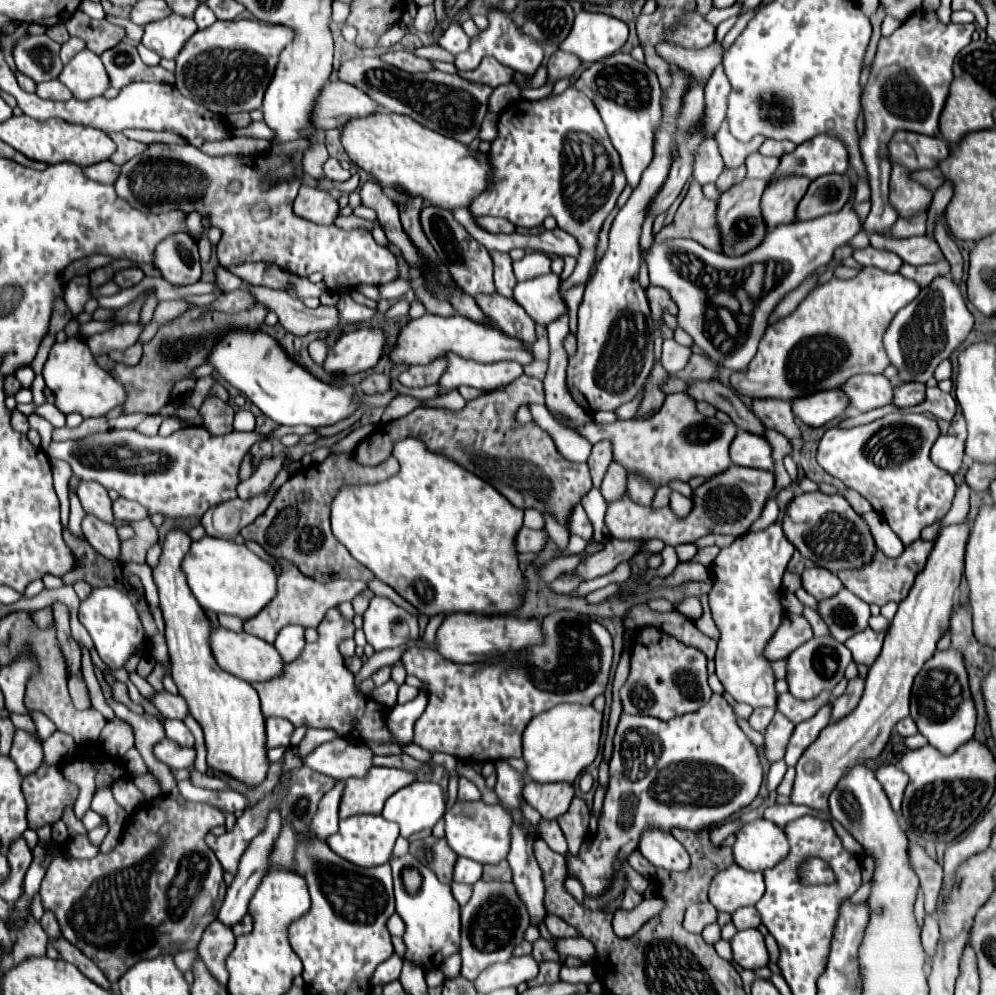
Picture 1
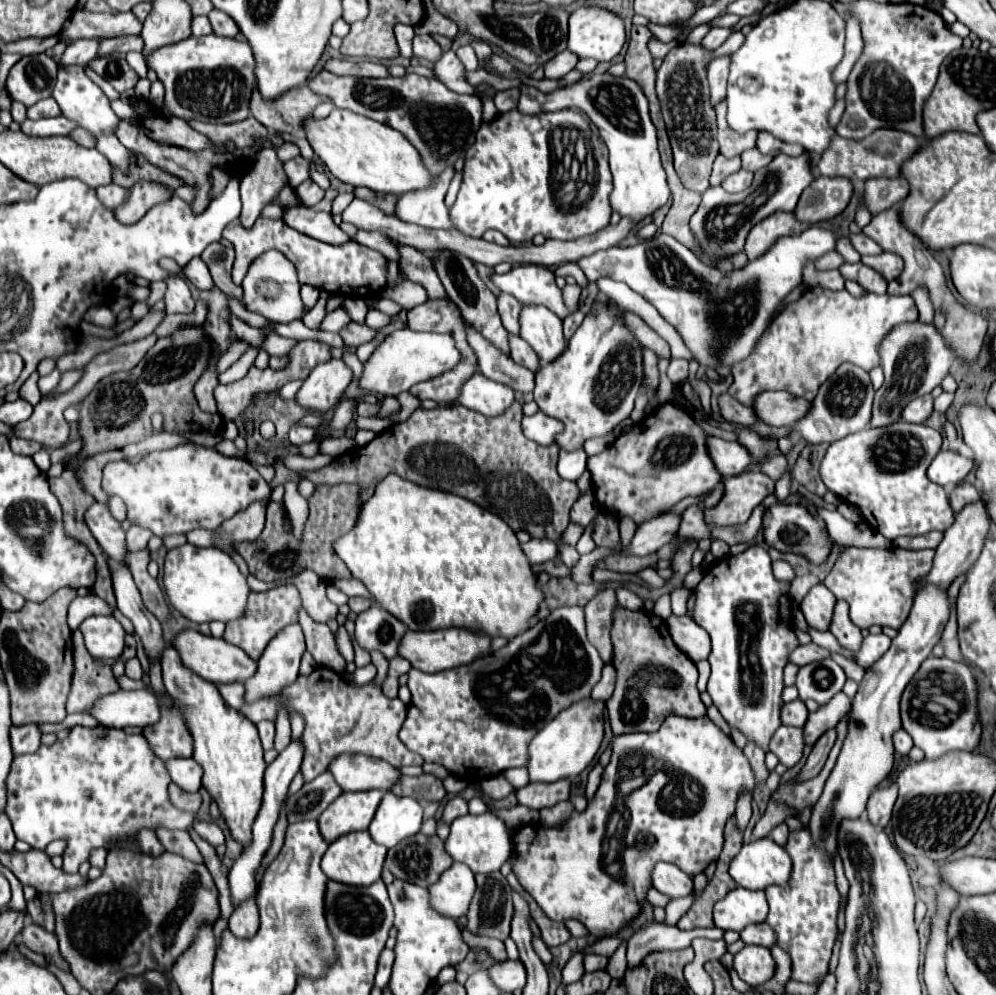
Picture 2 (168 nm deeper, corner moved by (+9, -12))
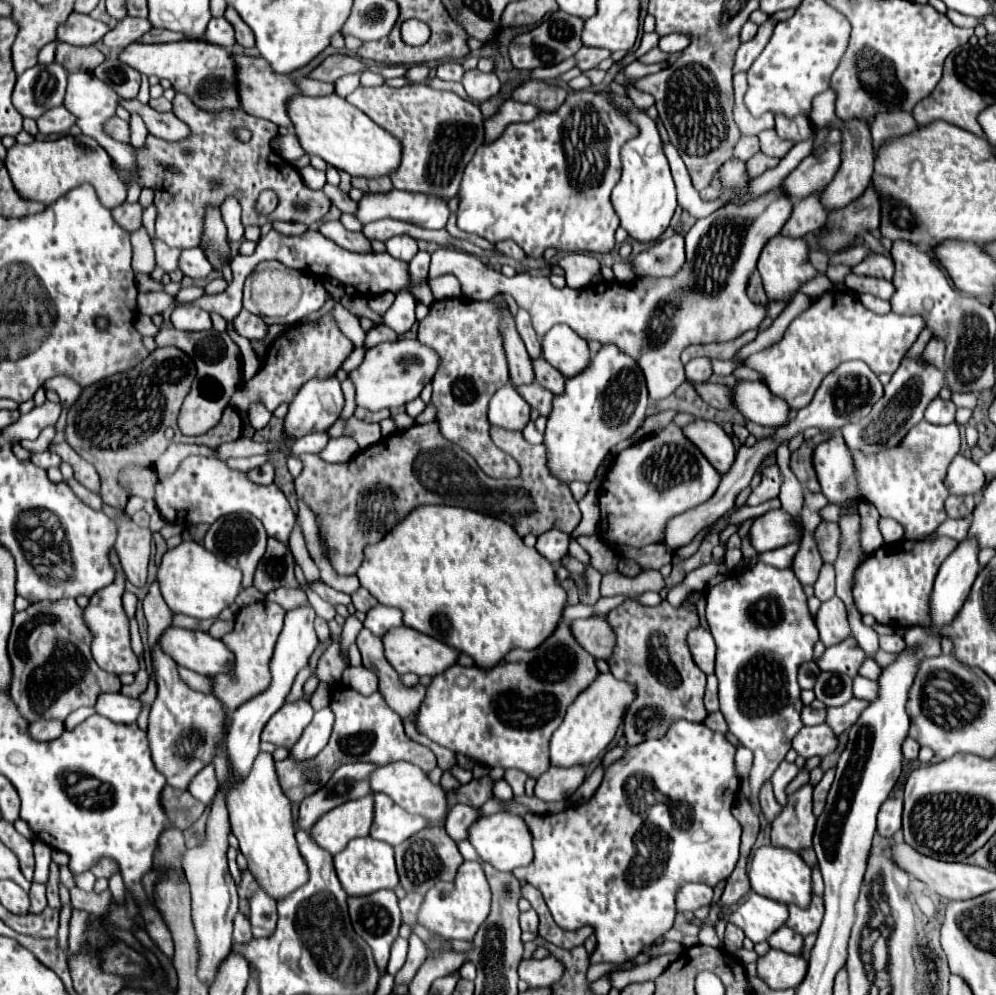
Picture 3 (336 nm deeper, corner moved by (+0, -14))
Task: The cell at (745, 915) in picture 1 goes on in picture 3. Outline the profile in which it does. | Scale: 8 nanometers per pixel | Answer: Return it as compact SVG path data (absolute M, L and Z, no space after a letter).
M786 926L778 928L766 942L770 944L770 948L778 948L778 950L788 952L788 954L800 954L802 952L802 936L794 934Z

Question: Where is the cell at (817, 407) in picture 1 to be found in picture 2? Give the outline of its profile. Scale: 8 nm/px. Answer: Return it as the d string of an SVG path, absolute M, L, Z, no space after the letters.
M761 392L753 398L755 416L769 426L791 426L799 416L805 416L809 402L795 398L789 392Z

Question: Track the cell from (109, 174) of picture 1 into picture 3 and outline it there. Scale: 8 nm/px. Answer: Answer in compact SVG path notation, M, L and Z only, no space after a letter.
M124 202L122 206L112 208L112 216L124 230L134 232L142 224L142 206L140 206L140 202L132 202L132 204Z

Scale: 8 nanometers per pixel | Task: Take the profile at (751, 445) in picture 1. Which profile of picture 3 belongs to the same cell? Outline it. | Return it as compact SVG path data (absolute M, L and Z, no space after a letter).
M696 420L694 424L684 426L684 434L702 450L720 474L726 474L732 468L732 462L736 460L736 446L722 426L708 420Z

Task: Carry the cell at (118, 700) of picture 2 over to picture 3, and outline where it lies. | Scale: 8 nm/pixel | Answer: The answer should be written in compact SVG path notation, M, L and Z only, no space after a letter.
M120 692L100 694L100 698L96 702L96 712L118 724L132 724L138 720L138 716L142 712L142 700L124 696Z

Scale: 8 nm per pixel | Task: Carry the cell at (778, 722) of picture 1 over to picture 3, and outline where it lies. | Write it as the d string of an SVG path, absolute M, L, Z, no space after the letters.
M826 724L820 726L804 726L796 738L792 740L792 748L796 750L798 756L802 758L812 758L812 756L826 756L838 746L838 738L834 736L832 730L828 730Z

